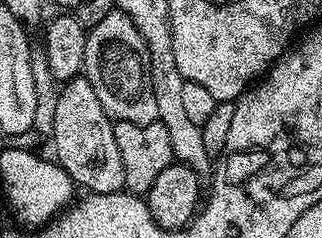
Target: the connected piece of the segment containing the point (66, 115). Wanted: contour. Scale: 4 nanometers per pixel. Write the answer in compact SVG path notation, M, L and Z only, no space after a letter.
M85 74L73 76L61 85L56 98L56 122L52 122L52 143L57 164L74 179L79 189L86 188L82 190L90 194L112 194L125 189L124 162L120 162L120 149L116 146L114 120L106 113L104 106L100 106L100 98L96 98L96 90L92 90L92 82Z

